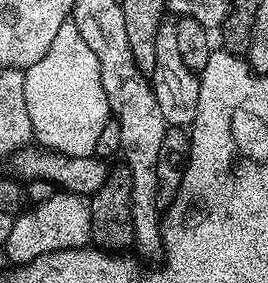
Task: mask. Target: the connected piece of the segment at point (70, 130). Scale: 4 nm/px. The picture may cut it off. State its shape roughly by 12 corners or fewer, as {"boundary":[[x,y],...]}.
{"boundary":[[70,19],[24,70],[36,144],[91,157],[111,118]]}

